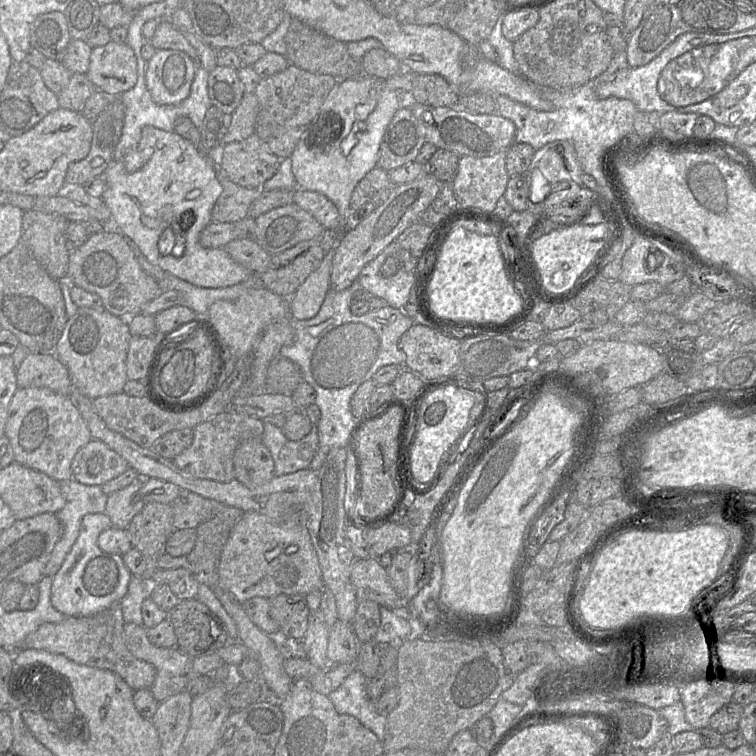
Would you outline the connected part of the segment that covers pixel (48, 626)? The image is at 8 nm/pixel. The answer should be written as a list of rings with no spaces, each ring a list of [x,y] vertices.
[[[121,603],[89,616],[71,616],[59,623],[43,623],[29,634],[21,649],[45,650],[94,668],[110,670],[121,677],[131,689],[150,688],[156,678],[155,667],[136,658],[127,648],[124,637]]]

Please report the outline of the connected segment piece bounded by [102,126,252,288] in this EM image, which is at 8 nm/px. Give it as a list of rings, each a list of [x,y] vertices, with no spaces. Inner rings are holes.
[[[145,126],[141,132],[139,150],[150,148],[153,148],[153,153],[140,170],[128,173],[122,161],[113,159],[102,176],[106,184],[102,201],[110,210],[112,225],[123,236],[130,238],[152,265],[195,286],[223,288],[246,281],[252,273],[235,262],[224,248],[205,248],[199,243],[200,233],[212,222],[212,209],[223,191],[216,168],[217,155],[209,157],[202,154],[189,140],[174,131]],[[167,228],[174,232],[175,243],[170,253],[166,253],[164,249],[164,253],[161,253],[159,239]]]

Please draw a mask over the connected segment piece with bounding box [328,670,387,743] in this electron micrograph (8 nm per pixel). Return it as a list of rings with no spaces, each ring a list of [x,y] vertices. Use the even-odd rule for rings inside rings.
[[[355,670],[328,696],[338,713],[357,718],[383,743],[387,716],[380,714],[376,708],[376,701],[368,697],[366,683],[367,678],[363,673]]]

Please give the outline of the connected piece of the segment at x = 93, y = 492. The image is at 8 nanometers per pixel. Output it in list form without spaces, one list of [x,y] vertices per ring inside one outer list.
[[[75,479],[61,483],[65,506],[55,515],[62,525],[62,535],[56,543],[44,569],[44,575],[54,576],[75,543],[82,519],[87,514],[105,513],[108,495],[101,486],[84,485]]]

